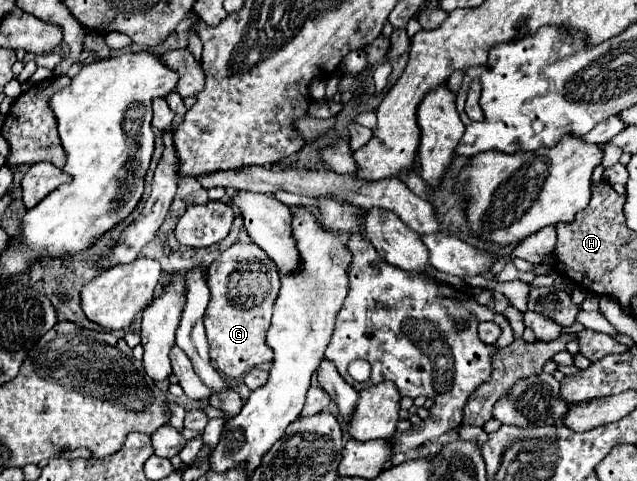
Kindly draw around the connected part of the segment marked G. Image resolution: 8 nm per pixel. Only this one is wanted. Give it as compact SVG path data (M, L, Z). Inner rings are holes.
M235 243L225 249L209 267L211 301L205 311L209 357L227 377L241 377L273 359L265 335L271 327L273 303L279 295L279 273L275 263L257 245Z

